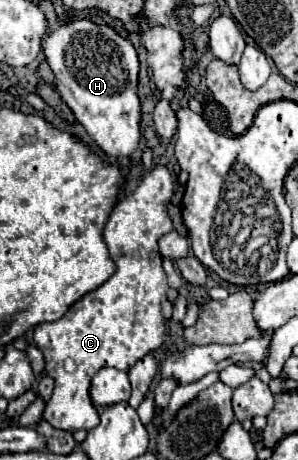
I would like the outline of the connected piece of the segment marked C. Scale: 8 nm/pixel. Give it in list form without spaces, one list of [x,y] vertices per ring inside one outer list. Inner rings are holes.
[[[156,166],[130,196],[122,196],[102,234],[116,272],[100,288],[74,302],[60,320],[34,328],[34,342],[46,358],[44,370],[56,382],[52,398],[44,408],[44,420],[50,426],[70,432],[98,426],[100,418],[88,394],[92,376],[104,366],[128,372],[140,358],[162,346],[164,318],[160,314],[160,302],[166,298],[168,284],[156,242],[172,230],[172,220],[166,214],[166,204],[174,194],[172,190],[170,170]]]

